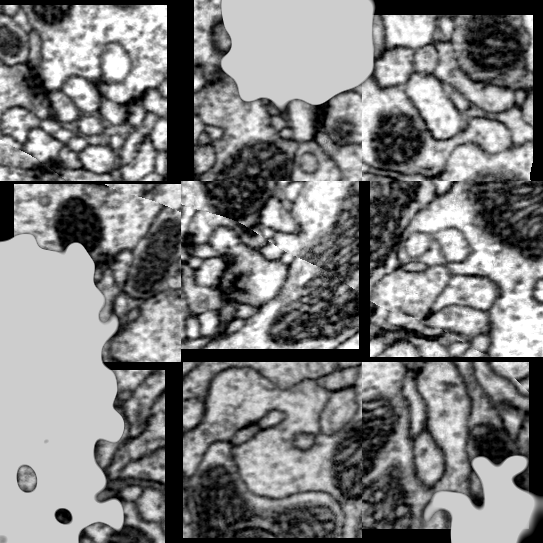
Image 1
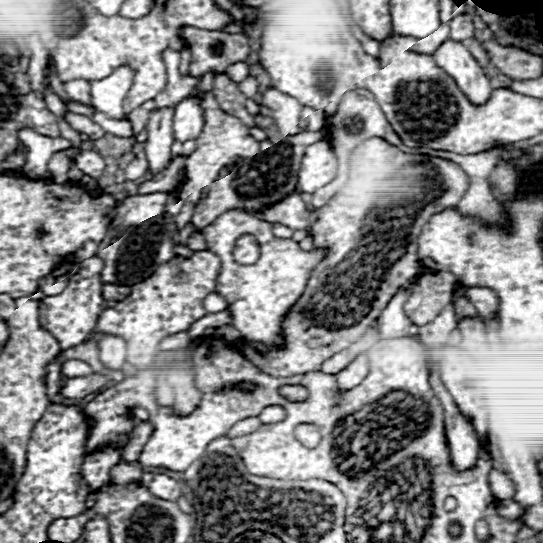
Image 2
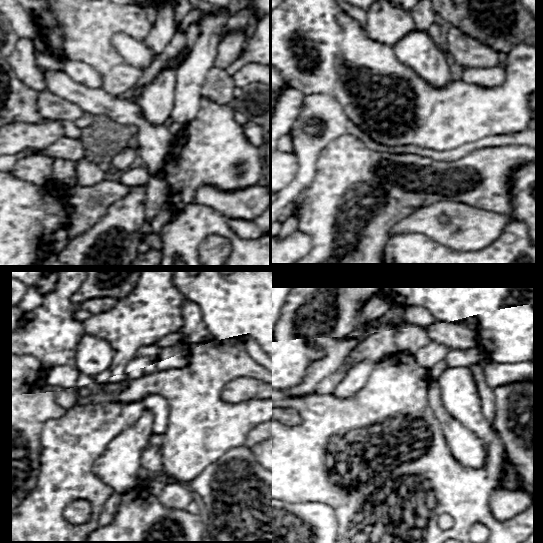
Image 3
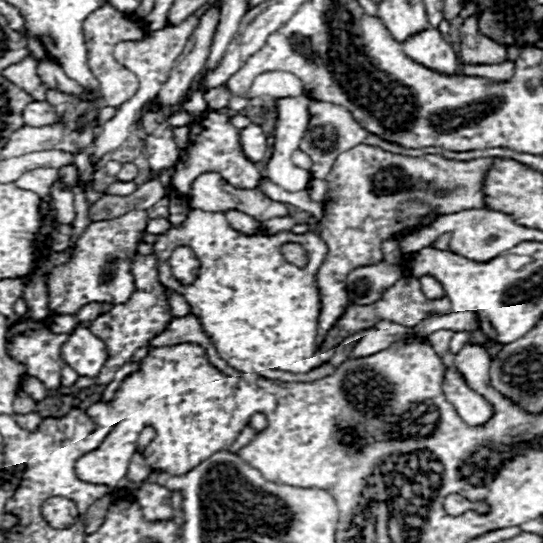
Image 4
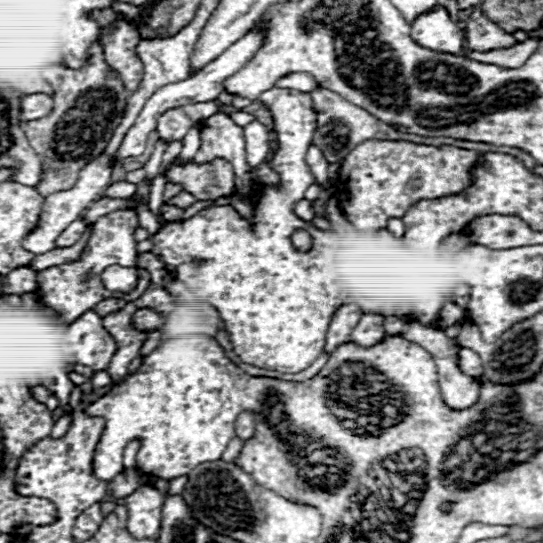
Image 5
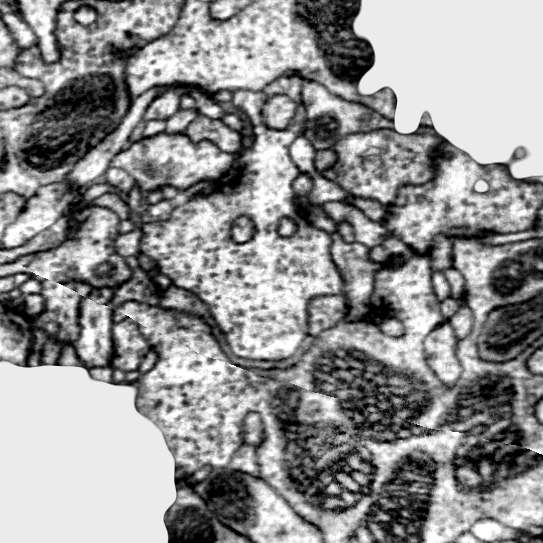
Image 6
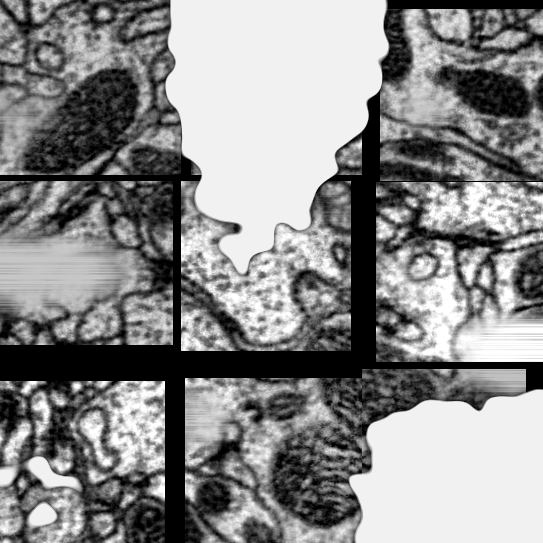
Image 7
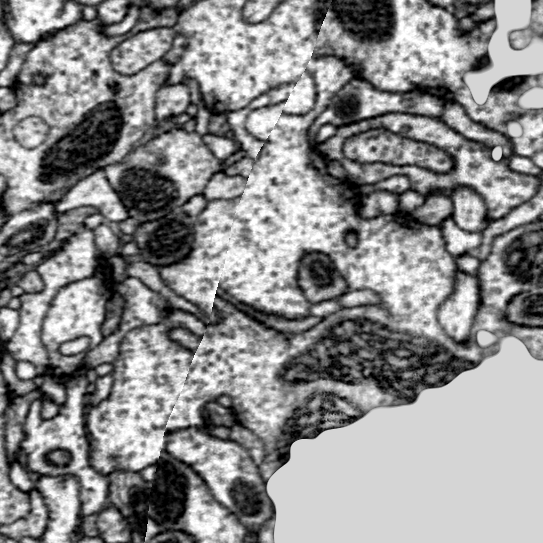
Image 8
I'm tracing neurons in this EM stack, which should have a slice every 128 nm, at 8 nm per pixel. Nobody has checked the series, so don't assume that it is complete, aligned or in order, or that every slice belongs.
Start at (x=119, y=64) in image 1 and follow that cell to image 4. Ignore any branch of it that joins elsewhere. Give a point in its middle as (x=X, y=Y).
(x=55, y=6)

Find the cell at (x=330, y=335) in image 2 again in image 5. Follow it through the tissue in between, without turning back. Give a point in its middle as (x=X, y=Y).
(x=379, y=181)

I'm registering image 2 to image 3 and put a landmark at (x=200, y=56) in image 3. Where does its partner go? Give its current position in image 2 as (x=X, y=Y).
(x=207, y=69)

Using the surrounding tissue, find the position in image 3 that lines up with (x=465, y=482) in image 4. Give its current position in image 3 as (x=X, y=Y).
(x=460, y=500)

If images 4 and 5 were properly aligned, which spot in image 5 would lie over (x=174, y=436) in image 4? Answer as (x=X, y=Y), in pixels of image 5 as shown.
(x=163, y=440)

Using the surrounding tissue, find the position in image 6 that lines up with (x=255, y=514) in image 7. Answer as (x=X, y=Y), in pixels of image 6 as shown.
(x=265, y=504)

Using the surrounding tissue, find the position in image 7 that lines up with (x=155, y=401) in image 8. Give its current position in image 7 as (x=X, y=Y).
(x=143, y=405)

